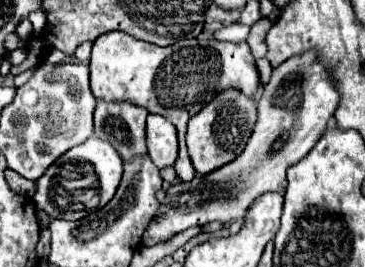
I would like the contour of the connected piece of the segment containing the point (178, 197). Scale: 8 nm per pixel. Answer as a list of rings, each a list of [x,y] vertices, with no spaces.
[[[305,52],[303,56],[289,58],[273,70],[257,104],[259,120],[243,154],[207,176],[195,176],[191,182],[171,184],[157,216],[149,222],[149,228],[145,228],[141,246],[167,242],[191,226],[203,226],[213,220],[223,224],[241,220],[255,198],[265,192],[281,190],[287,168],[297,164],[325,132],[327,122],[339,104],[339,94],[333,86],[331,74],[323,68],[317,54]]]

